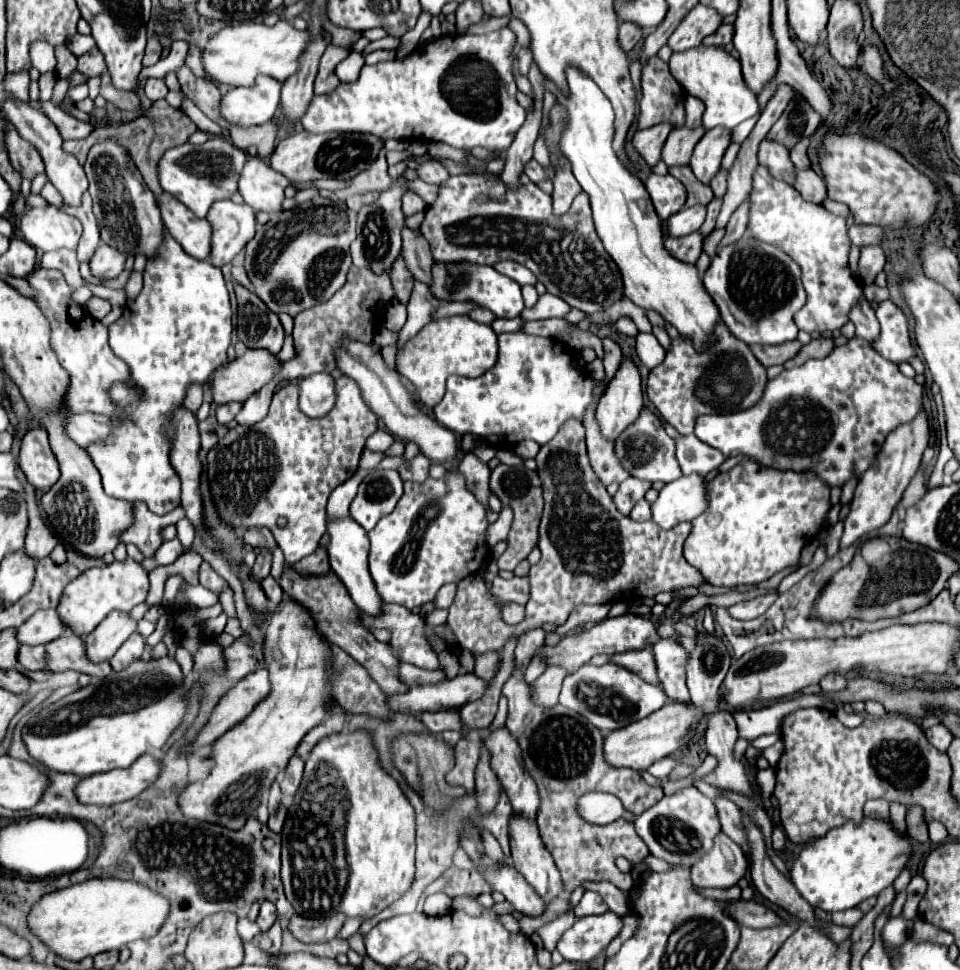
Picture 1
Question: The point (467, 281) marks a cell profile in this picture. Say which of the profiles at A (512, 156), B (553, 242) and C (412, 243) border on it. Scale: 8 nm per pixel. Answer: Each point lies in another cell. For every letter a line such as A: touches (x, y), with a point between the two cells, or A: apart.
A: apart
B: touches (463, 262)
C: touches (431, 274)

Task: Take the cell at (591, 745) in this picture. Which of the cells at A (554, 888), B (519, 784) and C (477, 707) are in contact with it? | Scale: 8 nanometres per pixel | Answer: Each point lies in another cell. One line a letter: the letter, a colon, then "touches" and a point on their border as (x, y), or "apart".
A: touches (551, 855)
B: touches (526, 768)
C: touches (514, 664)

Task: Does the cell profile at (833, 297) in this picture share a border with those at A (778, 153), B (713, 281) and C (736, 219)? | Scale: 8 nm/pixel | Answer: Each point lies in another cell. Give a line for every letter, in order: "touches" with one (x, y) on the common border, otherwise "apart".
A: touches (774, 177)
B: touches (798, 266)
C: touches (748, 215)

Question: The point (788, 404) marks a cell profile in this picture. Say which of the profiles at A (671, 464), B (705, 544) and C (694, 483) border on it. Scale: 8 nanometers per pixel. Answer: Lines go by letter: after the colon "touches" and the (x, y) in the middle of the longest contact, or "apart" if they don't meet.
A: apart
B: touches (814, 472)
C: apart

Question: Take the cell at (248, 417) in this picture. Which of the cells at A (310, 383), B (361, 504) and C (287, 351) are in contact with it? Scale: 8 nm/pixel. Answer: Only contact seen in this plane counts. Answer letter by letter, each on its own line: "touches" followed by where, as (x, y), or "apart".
A: touches (314, 373)
B: apart
C: touches (294, 350)

